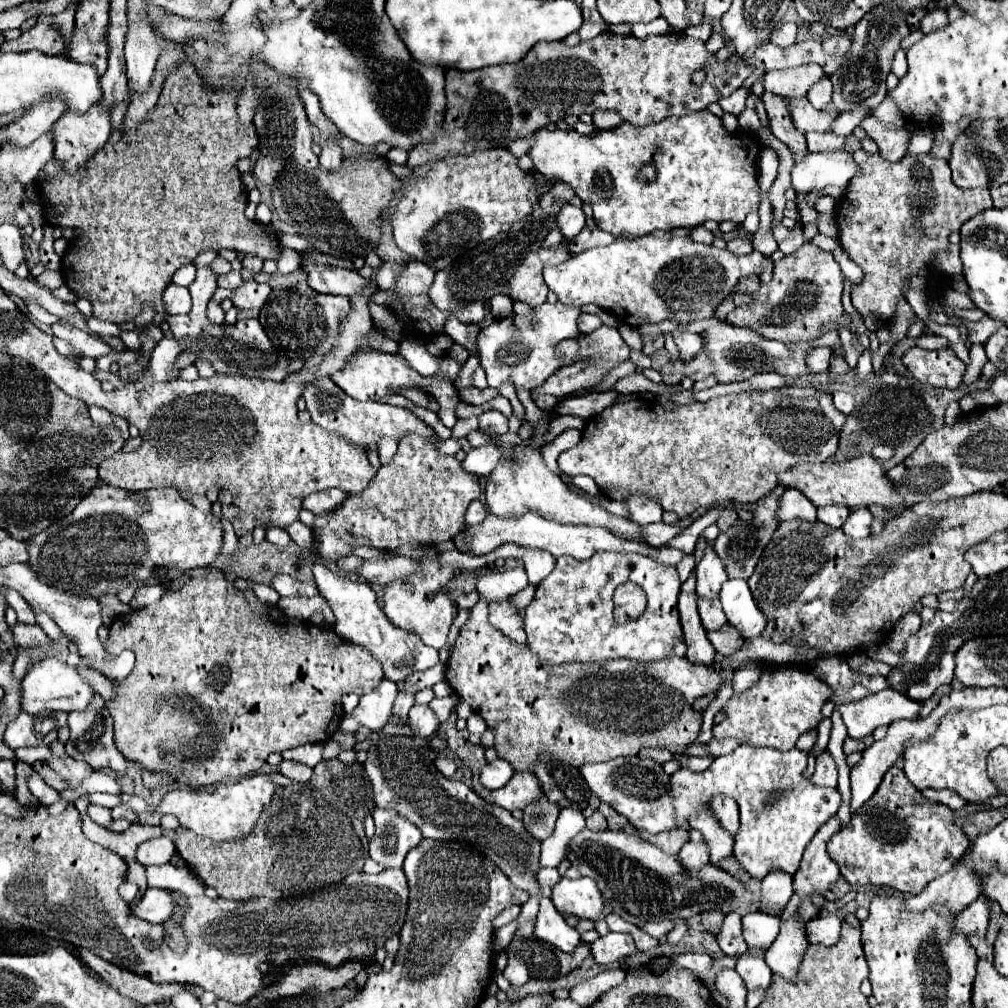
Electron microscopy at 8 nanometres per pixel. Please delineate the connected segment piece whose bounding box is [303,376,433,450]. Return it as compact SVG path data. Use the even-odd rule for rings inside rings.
M327 376L307 384L303 390L303 398L305 398L307 410L311 414L311 420L317 426L321 426L325 430L333 430L333 432L341 434L343 438L351 440L353 444L363 446L365 450L371 450L373 446L377 446L381 436L393 436L395 440L399 440L401 436L405 436L409 432L415 432L425 438L433 436L433 430L423 420L419 420L415 414L411 414L409 410L385 406L385 404L377 404L377 402L355 400L355 398L347 396L339 386L335 386Z

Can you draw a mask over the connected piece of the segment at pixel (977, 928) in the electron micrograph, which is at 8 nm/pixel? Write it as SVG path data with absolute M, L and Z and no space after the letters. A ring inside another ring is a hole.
M981 894L973 904L961 910L961 914L955 916L955 928L963 934L977 934L985 936L989 924L989 900L985 894Z

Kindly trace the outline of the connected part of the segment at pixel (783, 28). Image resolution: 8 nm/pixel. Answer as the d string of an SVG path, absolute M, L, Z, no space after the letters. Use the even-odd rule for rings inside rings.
M785 22L785 24L781 24L779 28L773 30L773 34L771 34L771 42L773 42L775 46L785 48L785 46L795 44L795 36L797 36L797 24L793 24L793 22Z

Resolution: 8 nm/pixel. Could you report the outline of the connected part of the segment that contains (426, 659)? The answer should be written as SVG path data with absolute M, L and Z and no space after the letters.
M323 564L313 566L313 576L315 576L319 594L327 600L329 608L335 614L335 632L349 642L365 646L381 662L381 666L385 670L385 678L399 684L413 672L427 670L439 662L437 650L425 646L415 634L403 632L403 630L395 628L393 624L389 624L387 616L383 614L383 610L377 604L375 592L369 588L369 584L351 582L351 580L331 572Z

